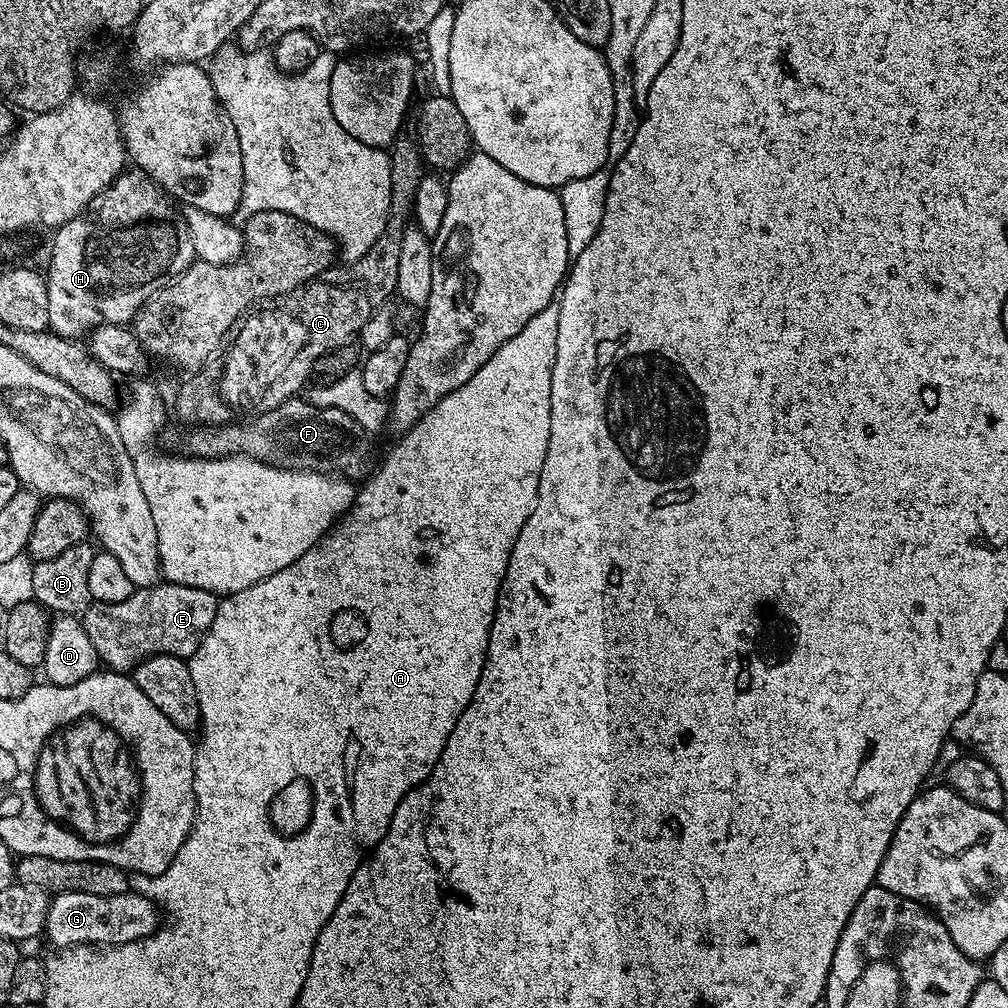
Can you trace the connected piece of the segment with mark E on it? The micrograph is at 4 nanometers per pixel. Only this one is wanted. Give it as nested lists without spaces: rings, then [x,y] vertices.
[[[157,582],[151,588],[137,588],[134,595],[126,598],[126,602],[93,603],[83,613],[82,623],[86,634],[90,634],[90,642],[94,642],[94,650],[98,650],[101,665],[107,666],[113,672],[128,674],[148,656],[170,654],[190,658],[194,650],[198,650],[202,638],[214,622],[217,603],[216,592],[207,592],[194,586]]]

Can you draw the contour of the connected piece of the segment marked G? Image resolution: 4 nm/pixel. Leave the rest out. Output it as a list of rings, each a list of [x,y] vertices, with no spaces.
[[[135,890],[113,896],[81,892],[55,893],[48,906],[44,932],[60,950],[77,944],[125,944],[141,940],[144,936],[151,936],[162,920],[161,913],[159,916],[155,906],[147,900],[149,897],[144,896],[139,896]]]

